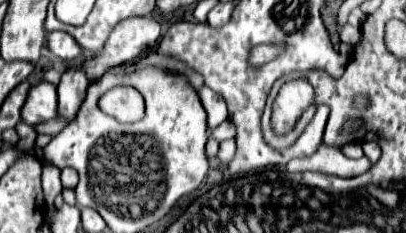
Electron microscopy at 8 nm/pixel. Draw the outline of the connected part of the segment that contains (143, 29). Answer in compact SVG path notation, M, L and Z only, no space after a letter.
M135 16L119 22L101 52L83 64L83 70L91 80L97 80L107 72L107 68L131 64L145 50L159 42L161 26L153 16Z

